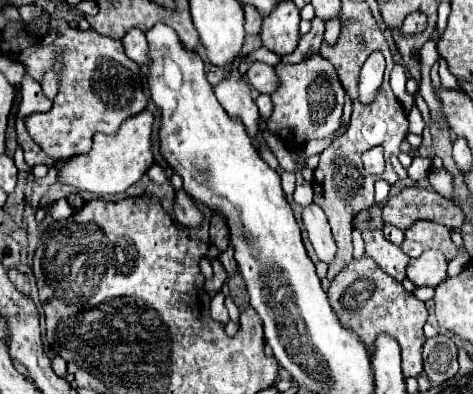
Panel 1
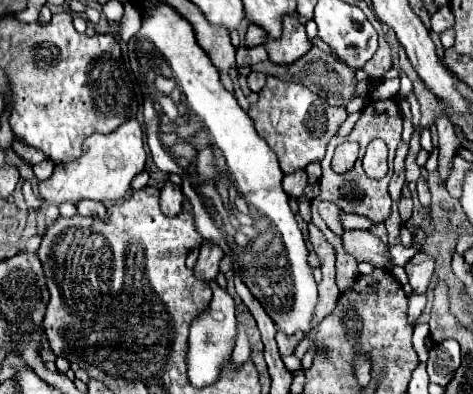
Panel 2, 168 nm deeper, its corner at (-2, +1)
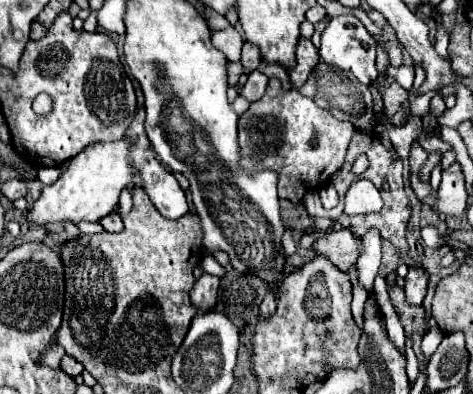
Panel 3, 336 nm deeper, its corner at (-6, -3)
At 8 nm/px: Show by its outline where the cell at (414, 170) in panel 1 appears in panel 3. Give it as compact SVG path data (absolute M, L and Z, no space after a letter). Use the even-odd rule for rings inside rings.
M427 226L427 228L421 228L421 238L423 242L429 246L429 248L439 248L439 232L433 228L433 226Z

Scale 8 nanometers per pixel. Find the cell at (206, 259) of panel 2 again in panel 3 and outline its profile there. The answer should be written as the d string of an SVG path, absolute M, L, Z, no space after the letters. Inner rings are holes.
M203 274L195 286L191 288L191 304L199 310L199 312L209 312L215 308L215 292L219 288L219 278L211 276L211 274Z

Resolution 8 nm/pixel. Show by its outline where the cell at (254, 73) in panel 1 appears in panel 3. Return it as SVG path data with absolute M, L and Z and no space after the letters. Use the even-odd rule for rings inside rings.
M255 70L255 72L251 72L249 76L247 76L247 82L245 82L245 86L239 90L239 94L243 96L243 98L247 98L249 102L255 102L255 100L259 100L261 96L263 96L263 92L265 92L265 88L267 88L267 76L261 72L261 70Z

